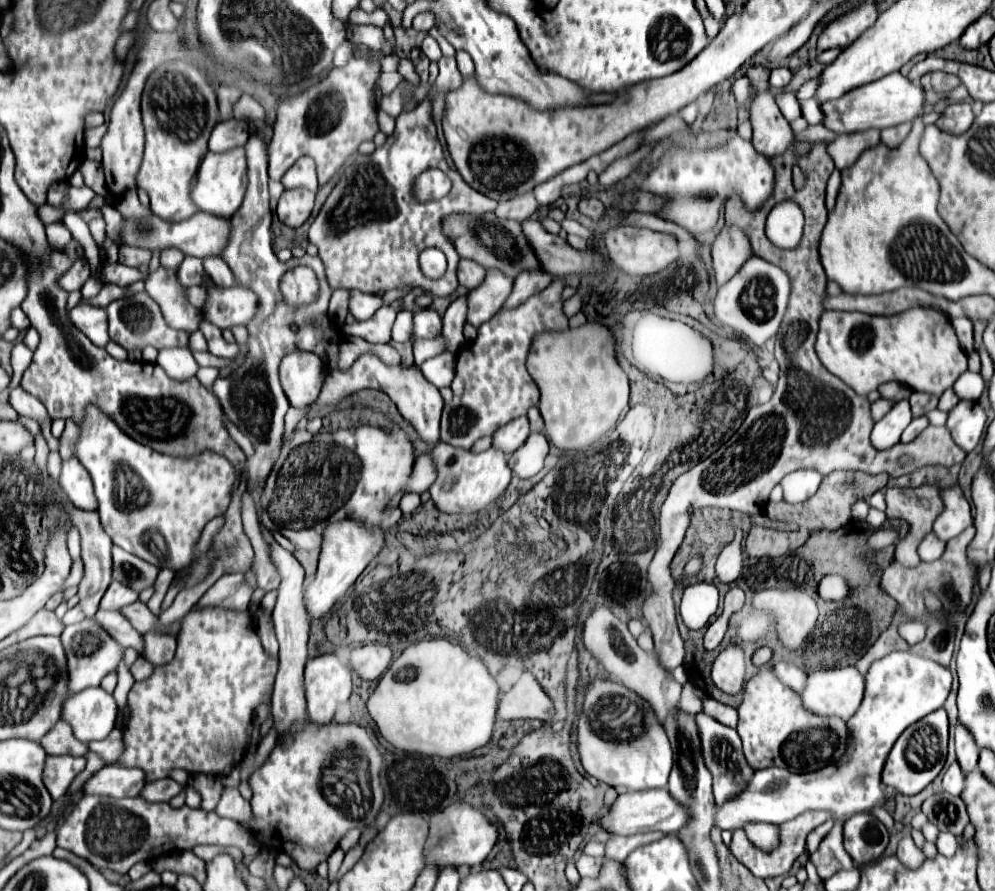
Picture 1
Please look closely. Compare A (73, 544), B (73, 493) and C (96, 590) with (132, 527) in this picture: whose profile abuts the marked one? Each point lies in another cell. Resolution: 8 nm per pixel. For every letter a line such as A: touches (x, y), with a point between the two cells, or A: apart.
A: apart
B: touches (90, 478)
C: touches (103, 528)

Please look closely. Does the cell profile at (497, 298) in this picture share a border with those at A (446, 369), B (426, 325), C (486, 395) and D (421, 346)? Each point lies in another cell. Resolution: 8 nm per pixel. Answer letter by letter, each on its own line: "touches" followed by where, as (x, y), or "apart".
A: apart
B: apart
C: touches (490, 318)
D: apart

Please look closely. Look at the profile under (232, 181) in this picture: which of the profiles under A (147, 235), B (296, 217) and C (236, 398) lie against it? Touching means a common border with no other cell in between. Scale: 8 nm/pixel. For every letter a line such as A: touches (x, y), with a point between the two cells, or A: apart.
A: touches (214, 214)
B: apart
C: touches (247, 181)

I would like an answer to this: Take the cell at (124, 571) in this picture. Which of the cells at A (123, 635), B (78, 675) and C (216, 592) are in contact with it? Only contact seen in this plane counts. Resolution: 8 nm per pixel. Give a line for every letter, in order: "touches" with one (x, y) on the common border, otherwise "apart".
A: apart
B: apart
C: apart

